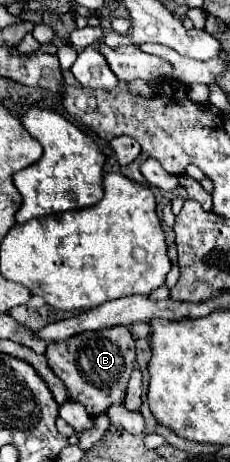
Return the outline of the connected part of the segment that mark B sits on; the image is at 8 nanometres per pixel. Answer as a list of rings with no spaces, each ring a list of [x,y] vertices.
[[[112,326],[100,332],[84,332],[70,340],[48,344],[48,366],[64,382],[70,400],[86,406],[90,416],[104,414],[110,406],[122,404],[136,360],[136,344],[126,326]]]

